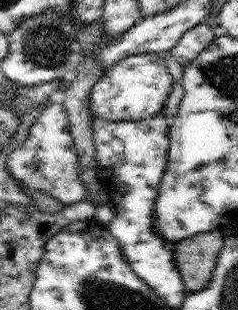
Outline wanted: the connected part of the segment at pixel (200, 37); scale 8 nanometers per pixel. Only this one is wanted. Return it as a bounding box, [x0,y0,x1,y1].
[171,25,217,66]

